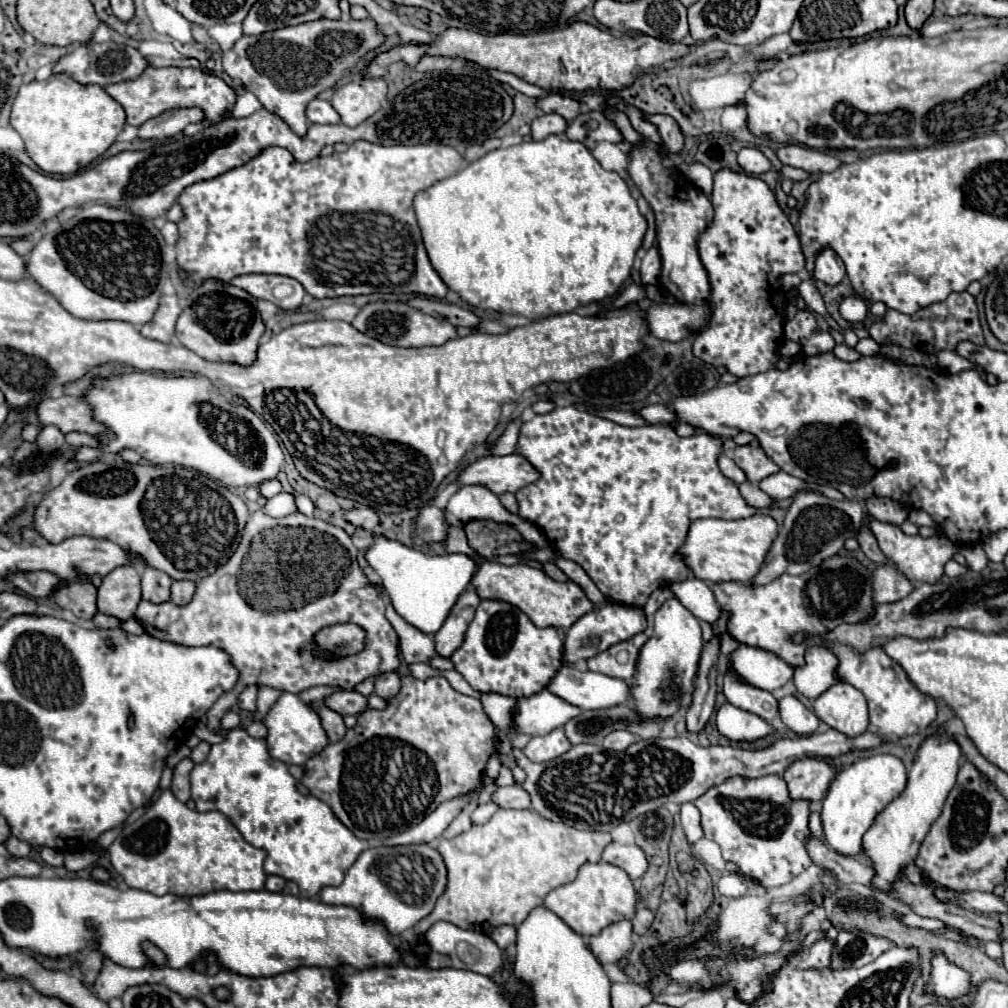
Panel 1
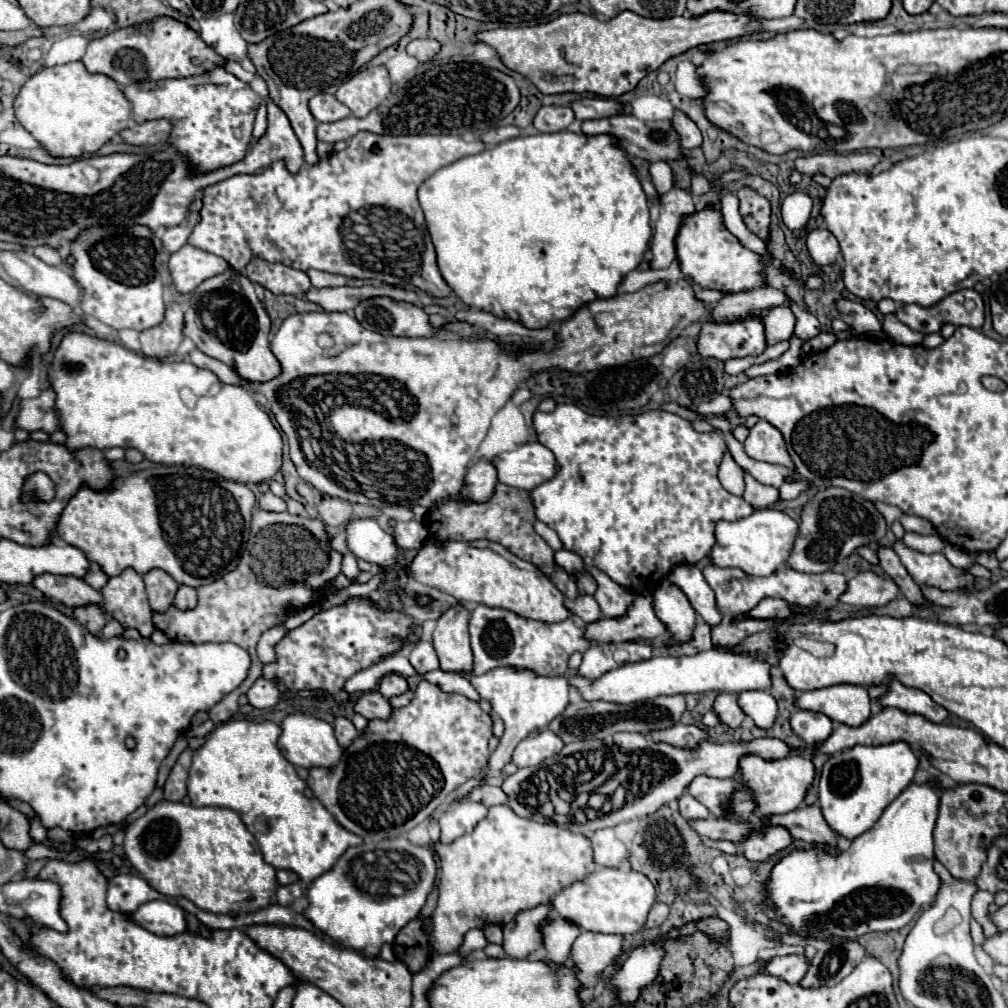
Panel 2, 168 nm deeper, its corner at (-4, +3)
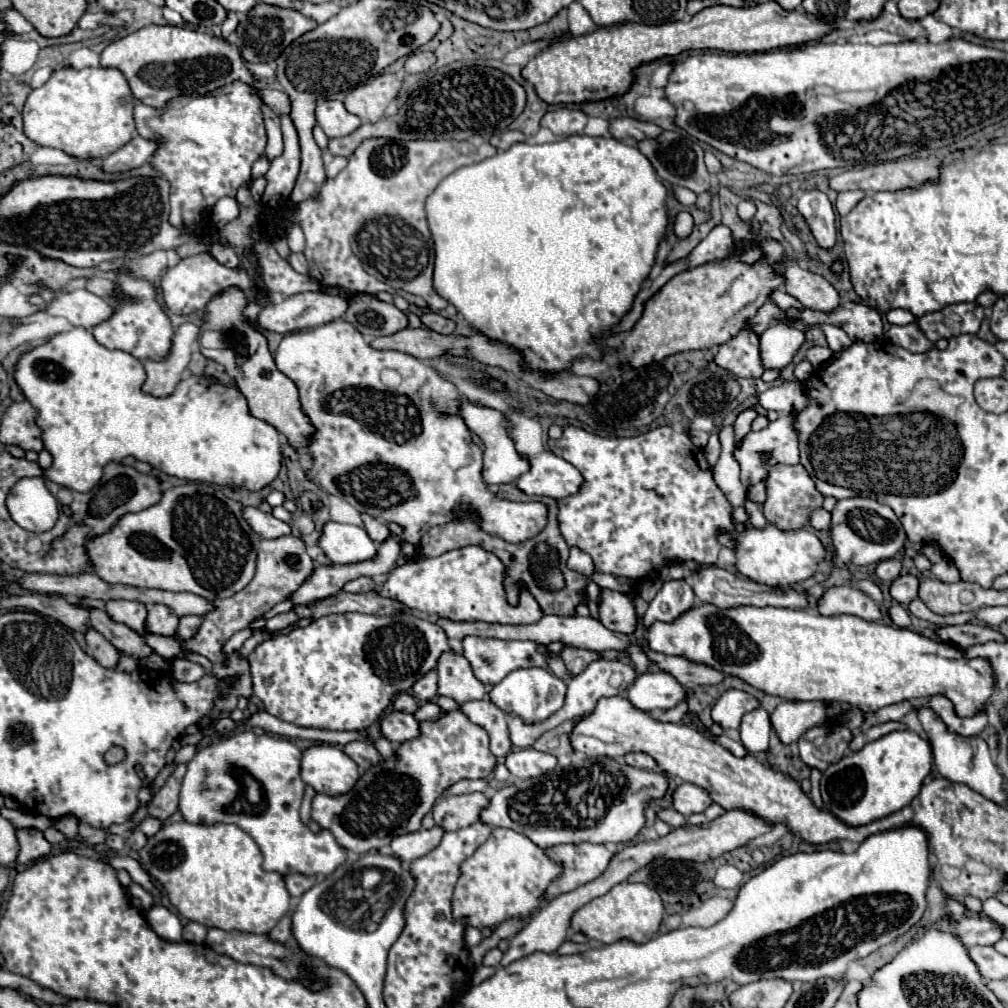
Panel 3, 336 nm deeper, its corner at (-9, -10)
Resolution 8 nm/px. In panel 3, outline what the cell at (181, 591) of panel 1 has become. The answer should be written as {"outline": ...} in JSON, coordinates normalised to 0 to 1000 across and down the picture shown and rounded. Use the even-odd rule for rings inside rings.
{"outline":[[[196,610],[179,612],[179,620],[177,620],[177,626],[175,626],[175,634],[179,634],[179,636],[190,634],[194,630],[198,618],[200,618],[200,612],[196,612]]]}

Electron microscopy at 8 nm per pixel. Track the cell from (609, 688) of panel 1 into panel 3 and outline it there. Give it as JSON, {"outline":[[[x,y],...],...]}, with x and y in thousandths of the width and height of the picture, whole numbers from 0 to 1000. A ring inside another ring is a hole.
{"outline":[[[659,666],[633,670],[629,680],[623,686],[623,693],[629,701],[637,705],[647,703],[667,703],[681,691],[677,680]]]}

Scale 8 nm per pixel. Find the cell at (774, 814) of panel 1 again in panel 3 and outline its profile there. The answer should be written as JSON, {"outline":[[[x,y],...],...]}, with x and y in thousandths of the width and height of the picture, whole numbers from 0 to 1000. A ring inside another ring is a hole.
{"outline":[[[675,777],[667,785],[667,801],[681,811],[687,807],[694,807],[704,797],[706,797],[706,793],[702,791],[702,787],[698,787],[698,783],[694,783],[692,779],[687,779],[687,777]]]}

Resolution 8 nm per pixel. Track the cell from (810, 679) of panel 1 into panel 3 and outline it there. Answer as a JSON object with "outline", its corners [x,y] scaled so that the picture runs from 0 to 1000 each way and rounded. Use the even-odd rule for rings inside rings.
{"outline":[[[694,600],[679,606],[665,618],[651,616],[641,626],[645,644],[661,650],[675,650],[687,658],[698,658],[718,670],[732,672],[738,678],[774,693],[786,695],[817,695],[817,697],[841,697],[857,707],[867,707],[873,701],[899,695],[917,693],[919,689],[938,689],[952,711],[962,711],[976,703],[980,691],[986,686],[984,662],[978,654],[958,654],[954,646],[944,638],[927,636],[915,632],[903,624],[893,624],[887,620],[861,618],[853,612],[833,610],[817,612],[804,610],[790,604],[770,604],[770,602],[730,602],[730,604],[710,604],[710,600]]]}

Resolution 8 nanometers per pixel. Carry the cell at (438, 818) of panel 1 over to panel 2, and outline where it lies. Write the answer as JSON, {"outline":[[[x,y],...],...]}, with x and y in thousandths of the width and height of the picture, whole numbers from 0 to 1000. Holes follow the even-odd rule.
{"outline":[[[493,663],[487,665],[479,671],[463,671],[463,675],[469,679],[469,683],[477,688],[477,692],[483,692],[489,698],[489,704],[497,710],[497,714],[501,716],[501,728],[493,740],[493,744],[487,748],[485,758],[481,762],[481,766],[477,766],[477,770],[471,770],[467,774],[463,774],[461,778],[457,778],[447,794],[449,796],[457,796],[463,792],[463,786],[475,782],[479,778],[479,772],[485,766],[497,766],[501,758],[507,756],[507,746],[511,744],[511,740],[523,732],[527,726],[533,726],[537,722],[541,722],[551,710],[555,710],[555,706],[559,706],[559,702],[563,702],[564,698],[564,679],[561,671],[549,671],[549,673],[539,673],[533,671],[525,665],[509,665],[509,663]]]}

